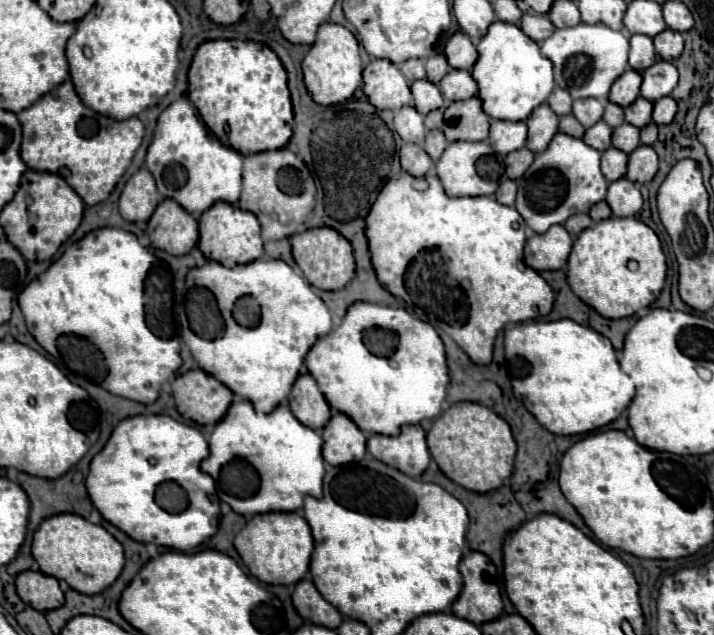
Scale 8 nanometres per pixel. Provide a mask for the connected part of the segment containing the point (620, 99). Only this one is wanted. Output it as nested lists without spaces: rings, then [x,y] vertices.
[[[628,69],[612,85],[608,99],[612,103],[618,103],[620,107],[628,107],[640,95],[640,85],[642,85],[642,75],[634,69]]]

